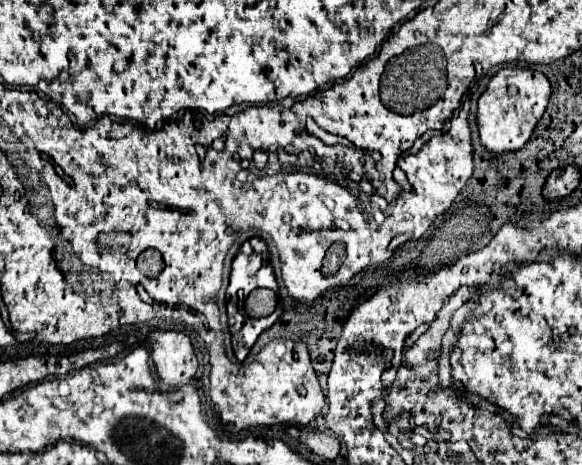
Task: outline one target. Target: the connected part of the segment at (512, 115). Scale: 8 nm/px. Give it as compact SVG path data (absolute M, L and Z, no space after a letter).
M520 66L498 70L478 100L476 122L480 144L492 154L504 154L522 148L528 142L534 126L540 122L548 98L550 98L550 82L542 72Z

